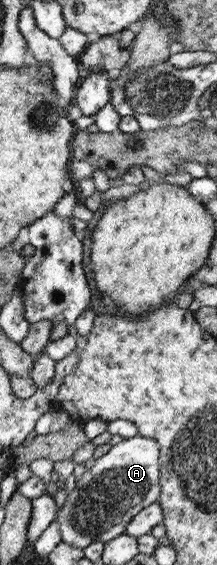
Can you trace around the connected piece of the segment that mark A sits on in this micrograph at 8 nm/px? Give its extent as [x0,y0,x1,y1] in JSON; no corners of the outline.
[57,434,160,549]

